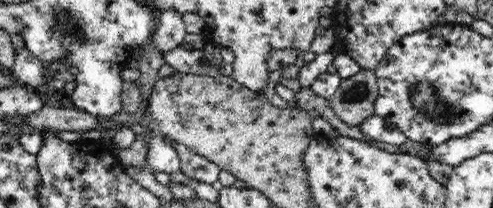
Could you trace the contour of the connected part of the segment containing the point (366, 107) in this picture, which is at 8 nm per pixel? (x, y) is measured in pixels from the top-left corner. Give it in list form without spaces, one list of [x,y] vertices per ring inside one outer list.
[[[361,69],[357,74],[344,78],[328,101],[336,116],[345,124],[359,126],[367,117],[375,115],[378,95],[375,71]]]

